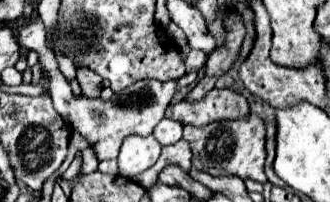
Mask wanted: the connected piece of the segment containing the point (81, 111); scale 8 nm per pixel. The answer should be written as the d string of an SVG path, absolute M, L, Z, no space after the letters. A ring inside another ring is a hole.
M41 21L19 29L19 43L23 47L35 49L39 53L43 71L47 71L51 75L53 107L67 121L67 125L73 131L77 131L89 143L89 147L95 151L99 161L115 159L119 155L119 147L121 147L125 137L129 137L129 135L141 135L141 137L151 135L155 125L163 119L171 97L177 93L177 85L173 81L161 83L161 81L155 81L155 79L145 79L145 81L137 81L131 87L125 87L123 91L115 93L109 101L103 101L101 97L91 99L91 97L85 97L85 95L73 95L69 81L63 77L63 73L57 67L55 55L51 51L47 51L47 47L45 47L45 29L43 29Z

